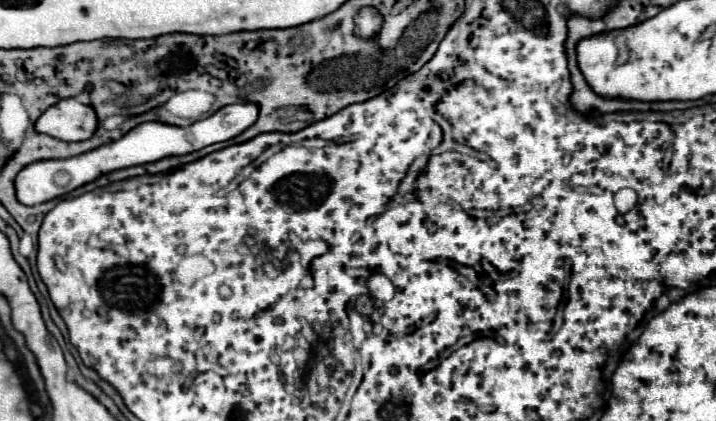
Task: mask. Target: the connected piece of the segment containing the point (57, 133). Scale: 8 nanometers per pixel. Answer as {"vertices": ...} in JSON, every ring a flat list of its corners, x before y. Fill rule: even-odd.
{"vertices":[[67,98,45,110,37,120,35,130,65,142,79,142,93,136,97,130,97,116,91,106]]}

